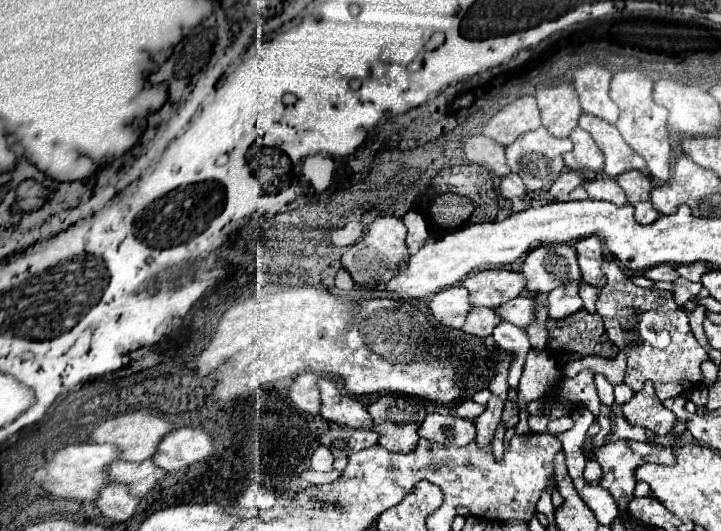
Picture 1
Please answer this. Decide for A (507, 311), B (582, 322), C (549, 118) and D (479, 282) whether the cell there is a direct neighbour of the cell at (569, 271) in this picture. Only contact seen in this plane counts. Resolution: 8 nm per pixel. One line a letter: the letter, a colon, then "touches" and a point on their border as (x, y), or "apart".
A: touches (532, 294)
B: apart
C: apart
D: touches (525, 280)

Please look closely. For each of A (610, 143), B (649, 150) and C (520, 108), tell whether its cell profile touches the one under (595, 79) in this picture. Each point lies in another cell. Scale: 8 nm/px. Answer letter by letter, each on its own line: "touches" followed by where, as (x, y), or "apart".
A: touches (599, 117)
B: touches (613, 101)
C: apart

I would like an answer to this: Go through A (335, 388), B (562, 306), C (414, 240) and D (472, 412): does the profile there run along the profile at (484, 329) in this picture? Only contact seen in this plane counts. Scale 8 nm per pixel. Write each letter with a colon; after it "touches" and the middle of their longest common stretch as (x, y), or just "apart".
A: apart
B: apart
C: apart
D: apart

